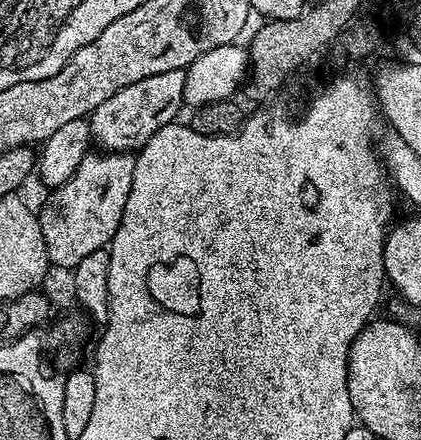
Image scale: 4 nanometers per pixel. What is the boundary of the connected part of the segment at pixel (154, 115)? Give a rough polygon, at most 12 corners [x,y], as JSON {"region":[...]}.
{"region":[[164,70],[100,102],[93,143],[133,153],[184,108],[186,73]]}

